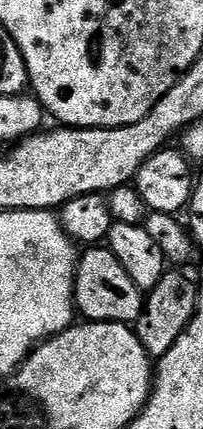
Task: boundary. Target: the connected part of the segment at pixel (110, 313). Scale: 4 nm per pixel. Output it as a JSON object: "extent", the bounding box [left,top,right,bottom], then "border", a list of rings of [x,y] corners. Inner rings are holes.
{"extent":[74,248,145,324],"border":[[[88,248],[85,250],[88,251],[85,254],[83,251],[79,255],[74,275],[74,301],[77,311],[81,315],[85,314],[85,319],[88,322],[123,322],[125,324],[134,324],[144,311],[145,291],[141,290],[138,284],[134,284],[130,272],[126,272],[126,268],[122,268],[118,256],[114,256],[112,250],[107,248]]]}

